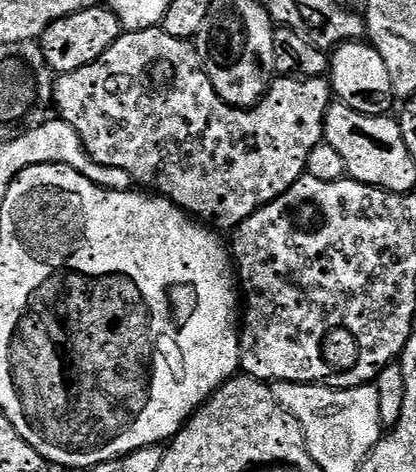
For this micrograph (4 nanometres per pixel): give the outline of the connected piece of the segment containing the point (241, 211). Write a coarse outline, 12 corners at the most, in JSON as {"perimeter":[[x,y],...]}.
{"perimeter":[[160,27],[60,74],[60,120],[217,231],[306,176],[325,77],[228,105]]}

